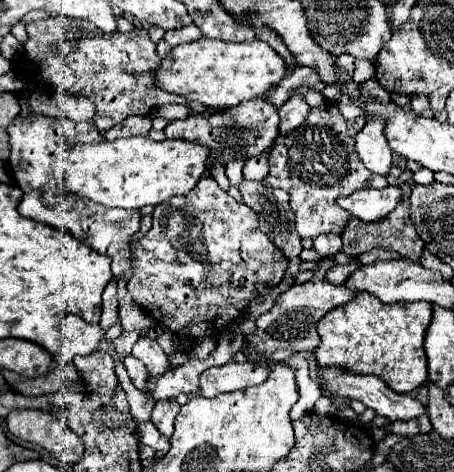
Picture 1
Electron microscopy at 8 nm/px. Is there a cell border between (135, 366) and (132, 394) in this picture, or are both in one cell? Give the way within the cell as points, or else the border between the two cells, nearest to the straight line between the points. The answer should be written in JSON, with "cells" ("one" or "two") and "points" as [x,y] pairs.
{"cells":"two","points":[[123,361],[136,389],[142,391],[148,397]]}

